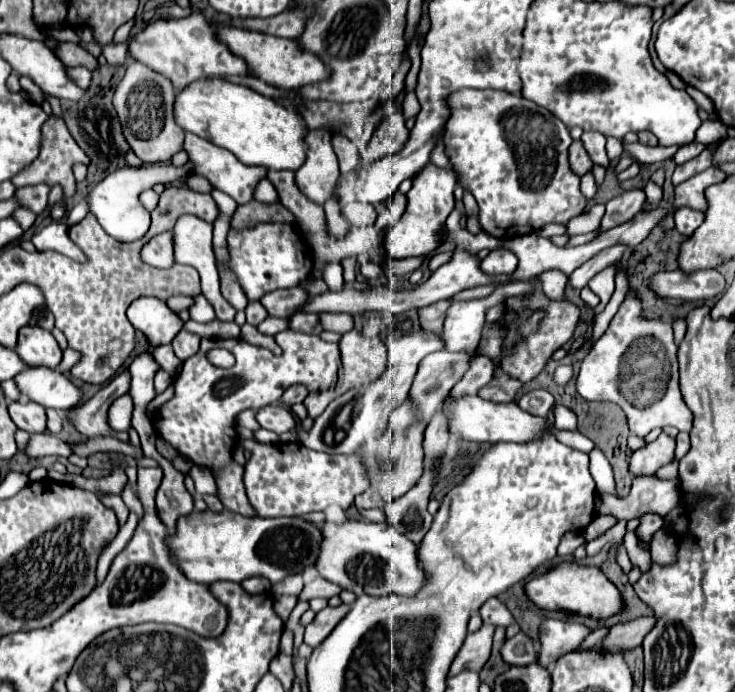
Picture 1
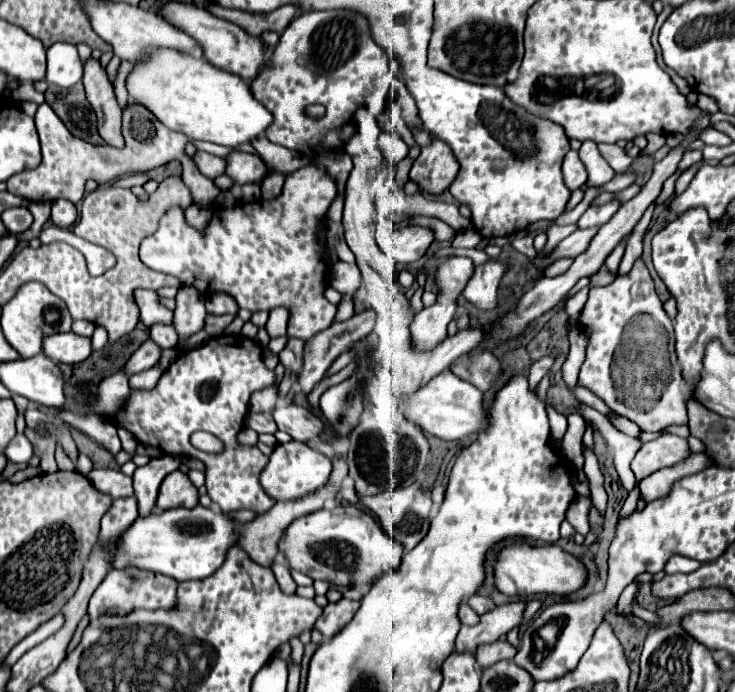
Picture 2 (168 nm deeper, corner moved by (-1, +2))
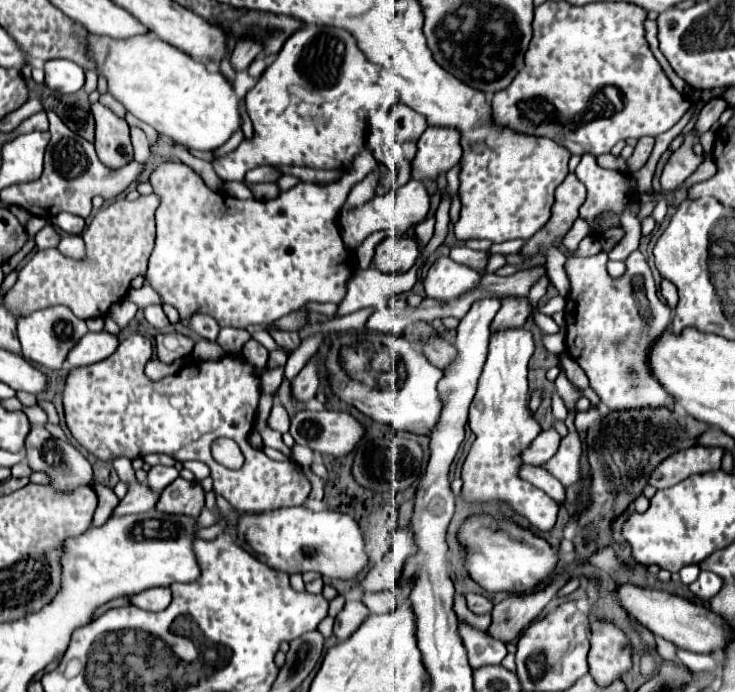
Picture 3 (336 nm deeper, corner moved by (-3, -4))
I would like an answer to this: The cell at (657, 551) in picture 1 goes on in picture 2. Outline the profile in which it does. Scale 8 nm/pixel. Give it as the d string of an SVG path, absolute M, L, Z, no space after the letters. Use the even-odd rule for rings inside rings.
M674 555L668 563L666 563L666 573L690 573L690 571L696 571L702 563L696 561L696 559L688 559L688 557L682 557L682 555Z

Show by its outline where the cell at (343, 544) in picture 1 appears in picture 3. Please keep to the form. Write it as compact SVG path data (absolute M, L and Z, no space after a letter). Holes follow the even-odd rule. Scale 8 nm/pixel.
M286 507L262 515L242 515L238 533L256 555L264 557L266 565L288 575L316 571L330 579L354 579L370 561L358 521L330 509L312 511L308 507Z

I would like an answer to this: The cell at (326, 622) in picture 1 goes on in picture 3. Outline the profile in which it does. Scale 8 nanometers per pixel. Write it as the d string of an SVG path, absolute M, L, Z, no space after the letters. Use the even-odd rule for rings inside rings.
M348 599L344 609L338 613L336 625L334 625L334 635L338 637L338 641L348 639L358 629L358 625L366 619L366 615L368 615L368 609L362 601Z

